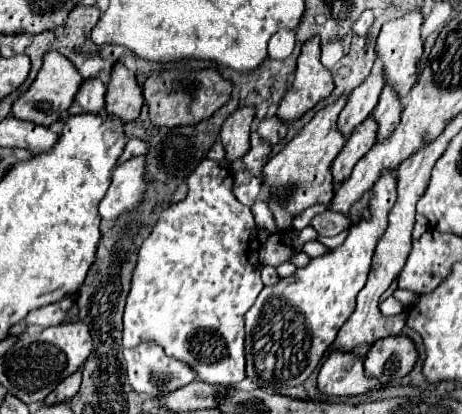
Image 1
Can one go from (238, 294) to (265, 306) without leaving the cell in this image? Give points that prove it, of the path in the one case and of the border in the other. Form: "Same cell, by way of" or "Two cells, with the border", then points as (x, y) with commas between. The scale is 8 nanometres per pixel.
Two cells, with the border (246, 376), (244, 315), (255, 304), (261, 290), (266, 285)

